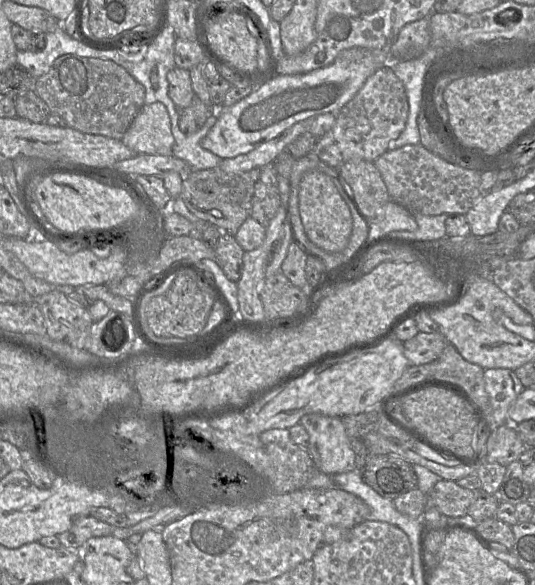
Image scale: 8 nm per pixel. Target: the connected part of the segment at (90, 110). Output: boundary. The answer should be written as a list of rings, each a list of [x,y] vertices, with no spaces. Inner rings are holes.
[[[74,53],[59,56],[45,74],[34,80],[33,89],[46,103],[49,112],[59,115],[66,126],[119,140],[145,104],[143,85],[125,68],[108,59]]]

